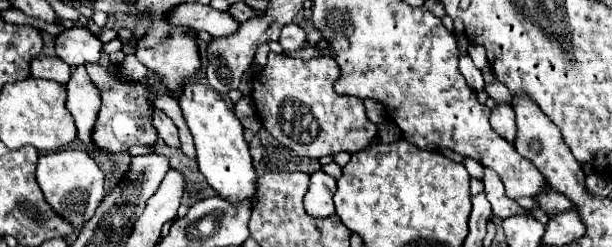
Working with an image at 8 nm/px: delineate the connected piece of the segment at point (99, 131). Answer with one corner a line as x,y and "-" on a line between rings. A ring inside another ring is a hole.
87,63
87,73
101,95
101,109
91,133
93,143
107,151
117,153
125,151
131,145
155,145
159,139
157,129
153,127
153,105
151,99
155,97
155,87
147,83
147,79
141,81
129,81
123,75
113,75
109,69
105,69
99,63

